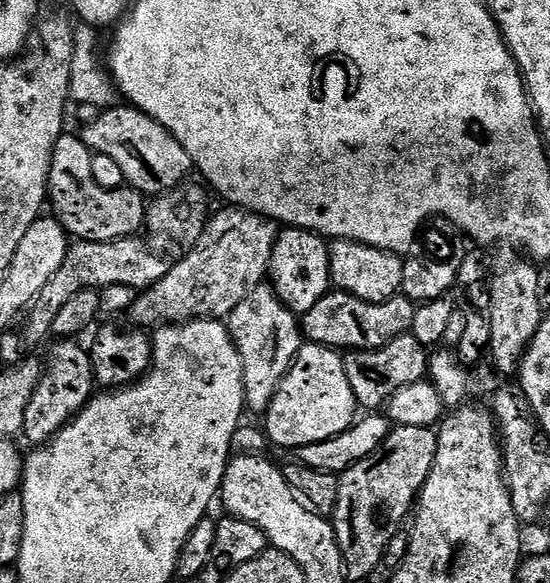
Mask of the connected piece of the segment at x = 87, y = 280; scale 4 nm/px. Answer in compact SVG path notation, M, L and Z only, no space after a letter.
M139 235L122 237L109 243L75 241L67 250L65 263L61 263L61 267L57 267L57 272L49 278L49 283L41 287L41 295L37 295L29 312L22 318L24 343L39 345L46 337L50 338L53 319L57 319L61 307L65 307L65 303L69 303L69 299L77 295L77 291L86 289L102 291L114 285L124 285L133 291L142 291L165 279L172 262L166 261L157 250L151 249L150 240L142 241L141 238Z

